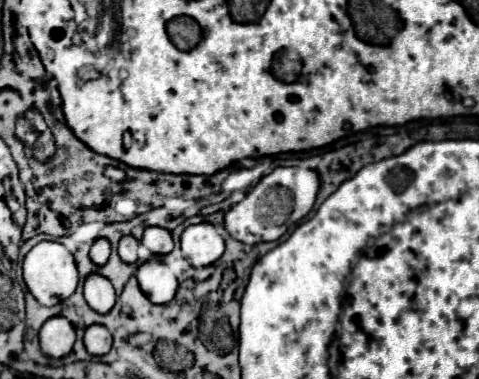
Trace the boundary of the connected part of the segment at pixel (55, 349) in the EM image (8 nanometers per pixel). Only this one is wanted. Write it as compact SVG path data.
M62 315L48 319L40 329L40 347L42 353L50 357L66 357L72 351L76 333L70 321L66 321Z

